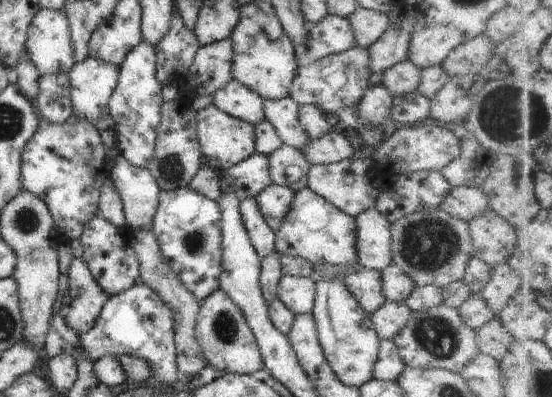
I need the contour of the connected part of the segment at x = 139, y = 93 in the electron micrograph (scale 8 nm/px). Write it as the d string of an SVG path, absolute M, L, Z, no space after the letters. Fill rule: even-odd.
M146 41L137 44L124 59L118 73L116 88L108 101L109 114L118 128L121 155L132 166L146 169L154 156L157 128L161 119L163 86L156 78L155 47Z

